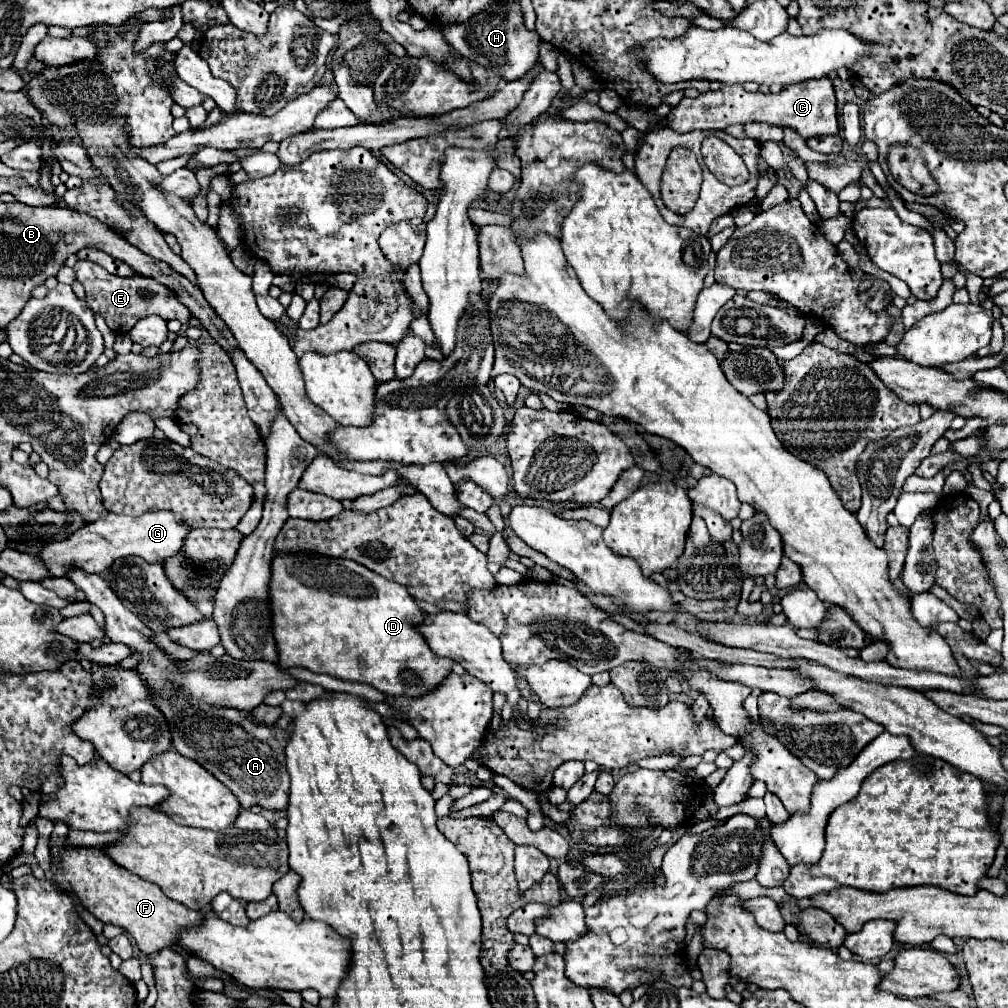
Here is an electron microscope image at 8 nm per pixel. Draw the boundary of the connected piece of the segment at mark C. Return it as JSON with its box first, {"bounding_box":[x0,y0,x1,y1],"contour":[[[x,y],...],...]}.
{"bounding_box":[667,78,837,140],"contour":[[[829,78],[807,80],[803,84],[785,86],[779,94],[761,94],[745,92],[743,86],[723,86],[721,90],[701,92],[697,98],[683,98],[667,116],[667,124],[677,132],[691,130],[723,130],[729,124],[747,124],[747,122],[771,122],[777,126],[789,126],[803,140],[815,136],[837,134],[837,108],[835,92]]]}

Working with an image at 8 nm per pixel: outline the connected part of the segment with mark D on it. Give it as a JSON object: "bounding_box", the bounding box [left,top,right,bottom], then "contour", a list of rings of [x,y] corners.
{"bounding_box":[271,554,455,698],"contour":[[[277,554],[271,570],[273,632],[279,644],[281,666],[301,666],[341,680],[369,684],[389,696],[409,698],[419,698],[433,692],[451,674],[455,662],[449,658],[439,658],[431,652],[425,636],[419,632],[419,626],[427,614],[401,584],[387,580],[353,560],[327,556],[297,558],[293,554]]]}

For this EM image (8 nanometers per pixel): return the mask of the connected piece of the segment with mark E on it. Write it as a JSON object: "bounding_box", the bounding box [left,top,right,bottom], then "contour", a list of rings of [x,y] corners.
{"bounding_box":[73,262,191,332],"contour":[[[79,262],[73,266],[75,268],[75,274],[77,274],[77,280],[85,286],[85,302],[87,306],[101,314],[107,322],[107,326],[113,330],[113,332],[129,332],[135,322],[139,318],[145,318],[145,316],[151,316],[151,314],[157,314],[161,316],[163,320],[179,320],[181,324],[189,324],[191,322],[191,312],[187,306],[183,306],[175,292],[171,292],[167,286],[159,284],[155,278],[149,278],[149,276],[127,276],[127,278],[119,278],[115,274],[109,274],[105,268],[101,268],[99,264],[93,264],[93,262]]]}

